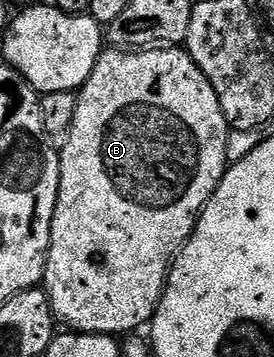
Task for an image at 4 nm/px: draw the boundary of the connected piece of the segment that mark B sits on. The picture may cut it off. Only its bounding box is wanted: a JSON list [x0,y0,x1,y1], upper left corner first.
[42,48,230,336]

